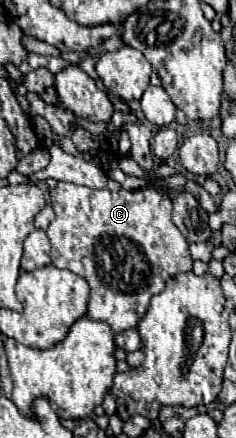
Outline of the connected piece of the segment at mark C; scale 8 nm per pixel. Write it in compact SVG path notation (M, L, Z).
M57 183L57 187L51 189L51 207L55 209L55 215L57 215L55 221L51 221L51 225L45 229L45 233L49 237L49 243L51 243L51 263L59 269L69 269L69 271L73 271L73 273L87 279L87 283L91 287L91 299L89 299L87 315L95 321L105 321L111 327L113 333L123 333L127 329L135 329L137 323L141 321L141 317L145 315L147 307L149 307L151 297L165 289L167 277L175 277L179 273L191 271L193 259L191 259L189 245L171 221L171 203L173 203L173 195L161 195L155 189L137 189L137 191L123 191L123 189L120 189L119 193L113 194L108 188L91 189L91 187L81 187L81 185L75 185L75 183Z

